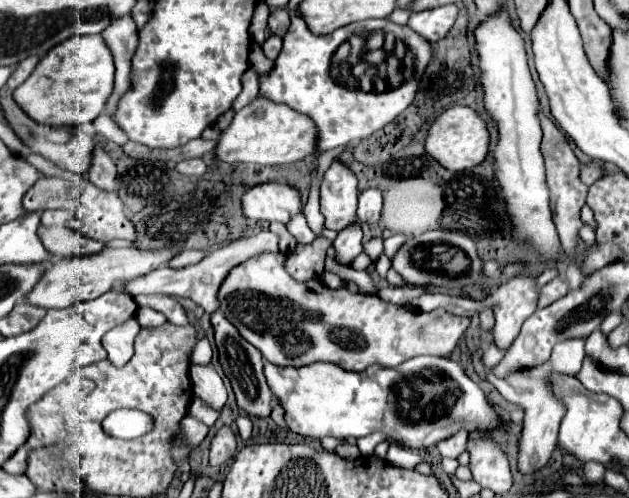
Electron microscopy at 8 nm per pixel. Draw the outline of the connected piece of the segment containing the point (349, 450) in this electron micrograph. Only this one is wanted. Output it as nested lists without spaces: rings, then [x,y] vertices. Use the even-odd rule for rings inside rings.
[[[341,443],[335,447],[335,453],[345,459],[357,459],[360,457],[360,451],[357,445],[349,445],[349,443]]]

